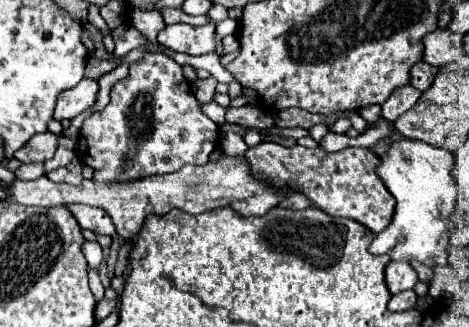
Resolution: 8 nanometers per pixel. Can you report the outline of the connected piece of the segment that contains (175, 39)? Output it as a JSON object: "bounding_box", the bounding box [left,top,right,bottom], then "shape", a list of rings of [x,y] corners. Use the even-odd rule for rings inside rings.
{"bounding_box":[157,24,215,56],"shape":[[[171,24],[159,32],[157,42],[175,52],[199,56],[215,50],[213,36],[215,36],[215,24],[205,24],[205,26]]]}

